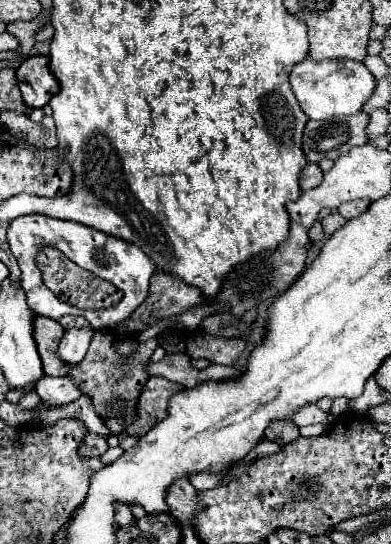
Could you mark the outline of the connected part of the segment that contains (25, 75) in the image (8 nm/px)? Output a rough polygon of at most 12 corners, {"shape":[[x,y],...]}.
{"shape":[[31,56],[17,68],[23,102],[43,108],[59,82],[47,56]]}

